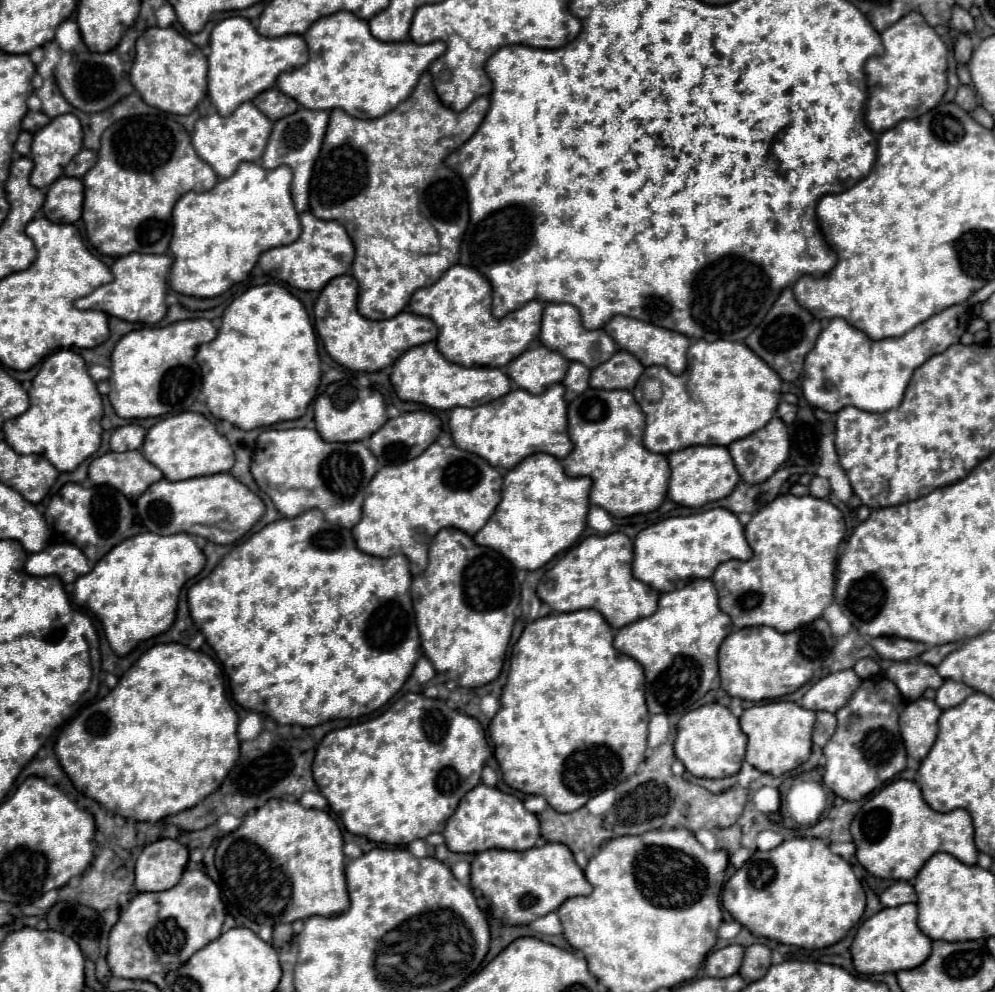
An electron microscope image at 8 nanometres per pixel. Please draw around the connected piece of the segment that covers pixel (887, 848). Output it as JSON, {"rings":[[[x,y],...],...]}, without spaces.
{"rings":[[[892,780],[872,794],[854,816],[850,834],[856,844],[858,862],[872,876],[882,880],[912,880],[936,852],[952,854],[964,864],[976,864],[978,858],[970,814],[966,810],[952,810],[946,814],[934,812],[922,800],[914,780]]]}

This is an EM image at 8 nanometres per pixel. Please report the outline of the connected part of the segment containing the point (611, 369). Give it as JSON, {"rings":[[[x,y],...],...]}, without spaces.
{"rings":[[[616,352],[606,364],[590,372],[590,386],[600,390],[632,390],[644,372],[638,358],[628,352]]]}

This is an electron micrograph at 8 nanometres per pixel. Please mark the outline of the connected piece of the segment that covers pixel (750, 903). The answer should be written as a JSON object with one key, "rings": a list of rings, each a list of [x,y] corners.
{"rings":[[[792,838],[784,840],[780,846],[768,852],[756,850],[752,858],[726,882],[722,892],[722,906],[754,936],[764,936],[780,944],[798,948],[826,948],[840,942],[848,934],[848,930],[862,918],[866,896],[850,864],[832,854],[824,840]]]}

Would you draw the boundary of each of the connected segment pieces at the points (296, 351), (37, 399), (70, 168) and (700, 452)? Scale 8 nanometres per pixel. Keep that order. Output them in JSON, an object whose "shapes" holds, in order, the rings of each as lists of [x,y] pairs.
{"shapes":[[[[280,284],[252,286],[238,296],[224,310],[218,336],[210,344],[202,344],[194,360],[202,370],[202,394],[206,394],[210,414],[218,420],[228,420],[240,430],[254,430],[304,416],[308,404],[316,396],[322,374],[316,332],[308,312],[302,302]]],[[[58,350],[50,354],[32,380],[28,396],[30,408],[12,420],[12,426],[4,426],[6,442],[14,448],[14,452],[46,456],[58,472],[72,472],[100,448],[102,396],[98,394],[80,354],[72,350]]],[[[80,150],[78,156],[74,156],[74,160],[64,168],[66,176],[74,176],[74,178],[82,178],[92,166],[96,164],[96,154],[92,150]]],[[[690,446],[668,454],[668,464],[670,464],[668,498],[680,506],[700,508],[708,502],[726,498],[732,494],[734,486],[740,480],[726,446]]]]}

